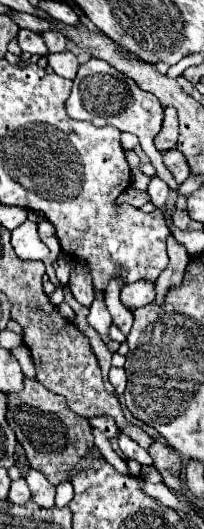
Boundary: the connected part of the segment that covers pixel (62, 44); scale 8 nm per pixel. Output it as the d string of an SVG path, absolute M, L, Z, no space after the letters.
M44 31L42 37L44 37L44 43L50 53L66 51L66 37L60 31Z

